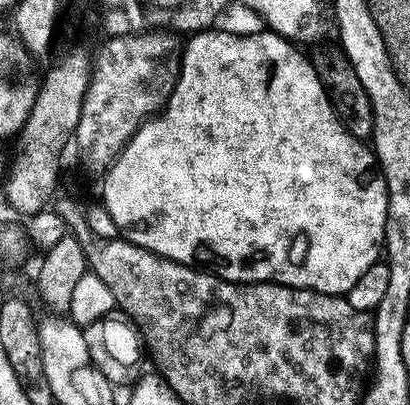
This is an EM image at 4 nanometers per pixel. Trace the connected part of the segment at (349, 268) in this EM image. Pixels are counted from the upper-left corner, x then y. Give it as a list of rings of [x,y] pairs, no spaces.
[[[205,29],[199,33],[193,34],[192,39],[187,40],[186,46],[182,51],[182,62],[180,65],[180,79],[176,83],[172,95],[168,99],[168,105],[163,112],[157,114],[151,121],[144,123],[143,126],[136,131],[124,150],[116,156],[116,160],[112,162],[111,167],[120,167],[120,163],[140,163],[140,223],[136,223],[136,227],[140,227],[140,240],[136,245],[144,247],[148,251],[159,252],[159,254],[174,262],[195,265],[200,269],[207,269],[211,274],[219,275],[221,279],[225,279],[229,283],[281,283],[287,287],[309,287],[311,291],[318,293],[326,293],[327,295],[343,295],[347,296],[350,285],[361,276],[361,273],[374,262],[381,258],[382,248],[384,246],[384,230],[386,229],[386,217],[388,216],[388,190],[386,189],[386,181],[384,174],[376,162],[375,154],[367,142],[361,141],[357,136],[353,135],[347,126],[342,122],[336,110],[332,107],[332,102],[328,99],[328,95],[324,92],[324,86],[320,84],[320,78],[312,65],[312,60],[307,54],[303,55],[299,51],[295,42],[283,39],[277,35],[275,30],[256,31],[253,35],[231,35],[228,31],[216,31]]]

